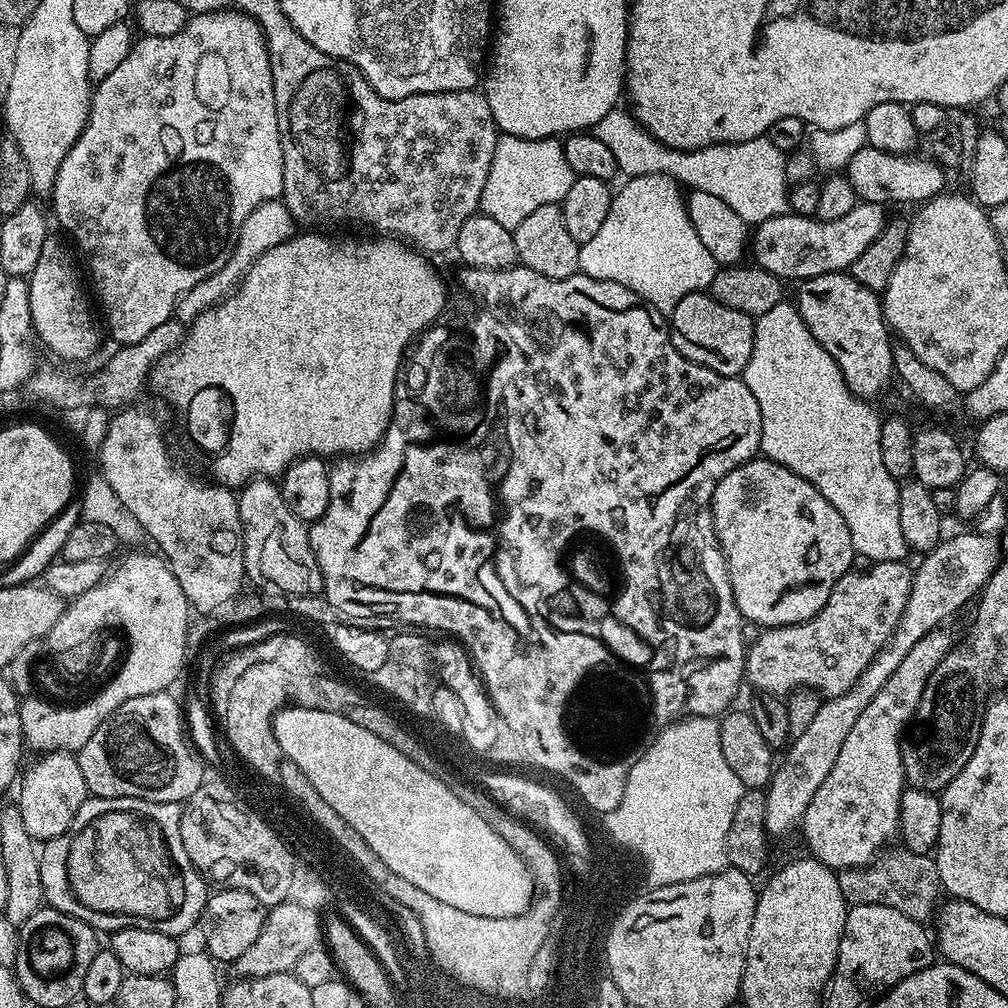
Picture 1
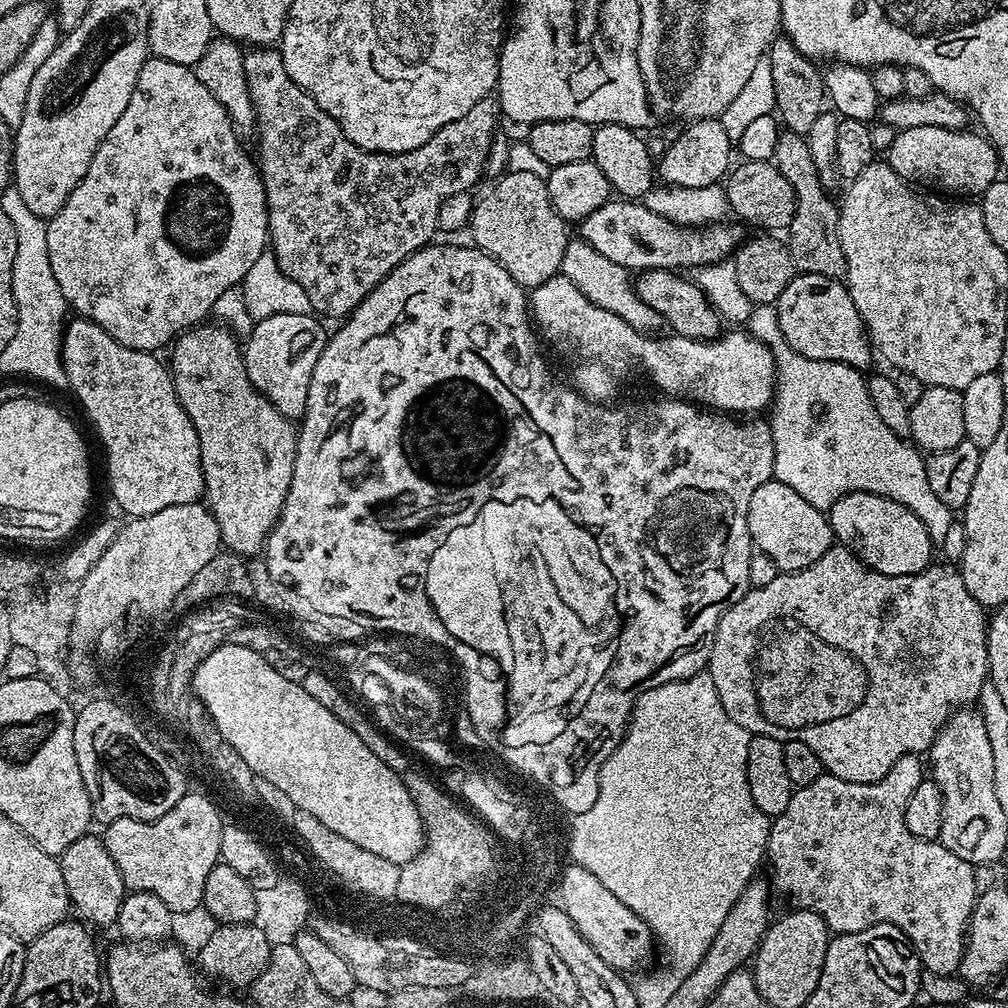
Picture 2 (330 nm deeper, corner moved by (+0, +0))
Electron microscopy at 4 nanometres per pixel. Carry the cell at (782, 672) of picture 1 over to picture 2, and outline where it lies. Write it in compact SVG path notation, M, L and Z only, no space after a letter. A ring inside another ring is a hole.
M839 542L833 543L832 548L818 558L818 562L797 572L780 572L761 588L749 588L737 604L726 610L710 643L712 652L707 653L706 671L714 678L714 686L718 686L718 698L722 698L722 706L726 706L726 714L730 714L734 722L738 722L738 726L753 736L769 736L781 742L806 742L806 746L818 754L827 775L837 776L851 784L876 784L888 773L890 766L894 766L894 762L903 756L927 753L952 713L958 708L975 705L980 699L982 686L990 680L986 612L970 594L970 590L966 590L959 567L947 562L933 562L918 574L891 576L868 567Z

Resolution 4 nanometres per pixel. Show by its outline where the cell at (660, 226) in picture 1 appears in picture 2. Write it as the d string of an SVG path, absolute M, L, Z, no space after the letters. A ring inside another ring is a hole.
M579 238L569 239L560 272L566 278L570 278L570 282L574 282L574 286L578 286L578 290L582 290L582 294L586 294L586 298L594 302L594 306L602 306L602 310L618 314L618 318L634 326L634 330L652 334L655 333L655 328L662 324L662 317L646 302L640 300L629 269L618 266L618 262L610 262L610 258L594 250L594 246L590 246L588 241Z

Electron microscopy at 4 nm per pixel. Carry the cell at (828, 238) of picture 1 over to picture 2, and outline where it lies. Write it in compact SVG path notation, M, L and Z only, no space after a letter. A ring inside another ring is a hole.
M631 199L608 200L594 214L579 221L579 239L588 241L594 250L618 262L618 266L629 270L667 268L699 270L706 264L718 264L735 253L742 237L735 223L717 222L703 226L681 226L654 214L643 202Z

